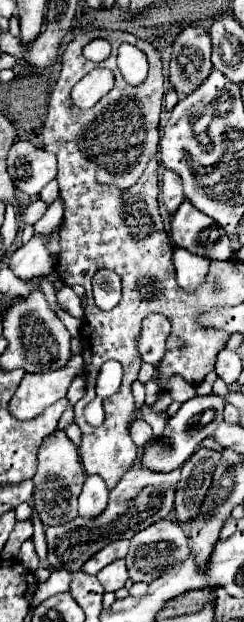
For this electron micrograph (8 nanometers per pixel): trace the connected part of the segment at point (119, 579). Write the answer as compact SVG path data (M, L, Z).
M116 560L116 562L108 564L106 568L102 568L102 570L96 574L96 578L98 578L98 582L104 586L104 590L114 592L114 590L122 588L122 586L126 584L126 580L128 580L128 570L126 570L124 560Z

